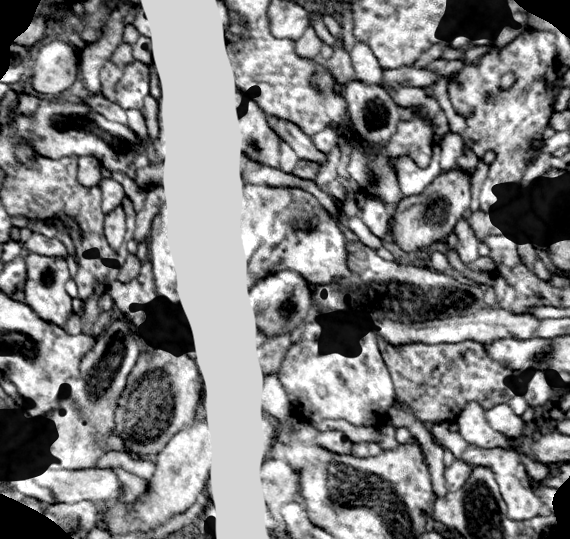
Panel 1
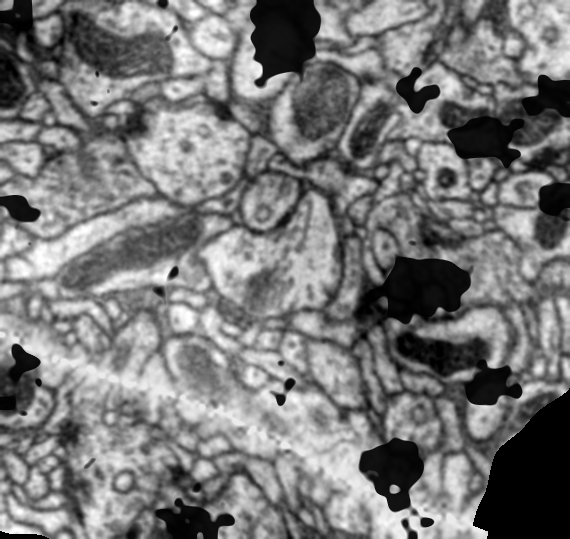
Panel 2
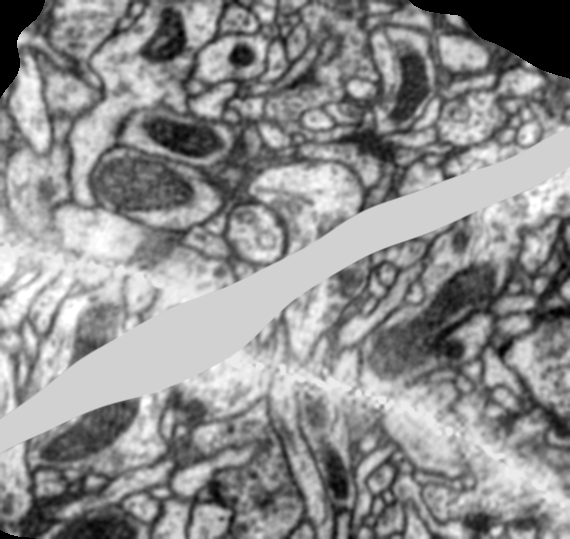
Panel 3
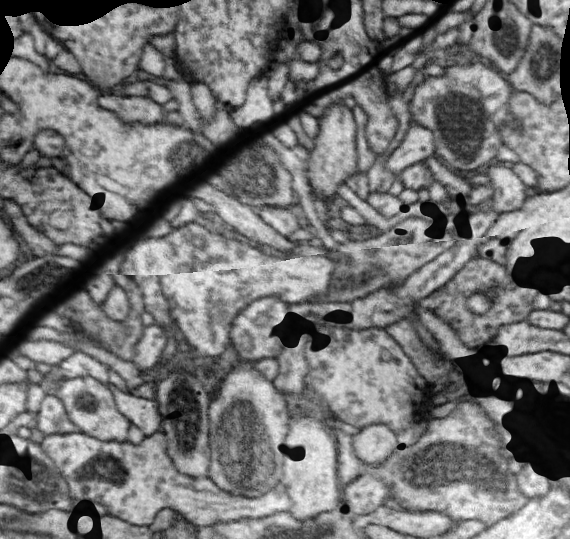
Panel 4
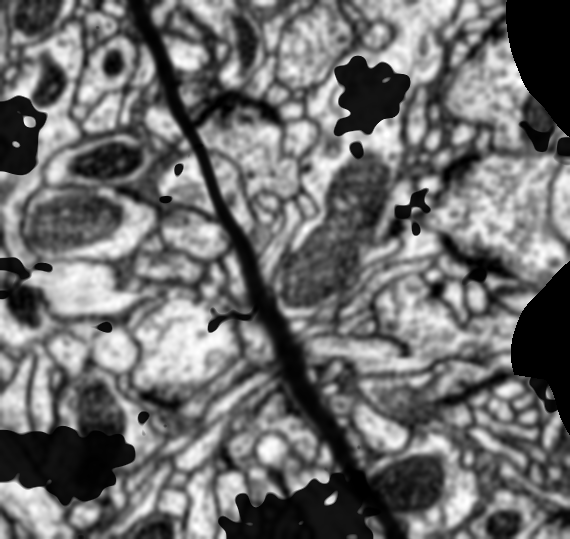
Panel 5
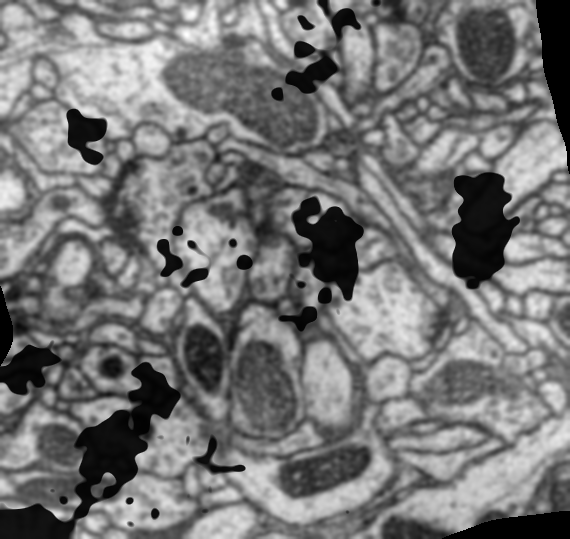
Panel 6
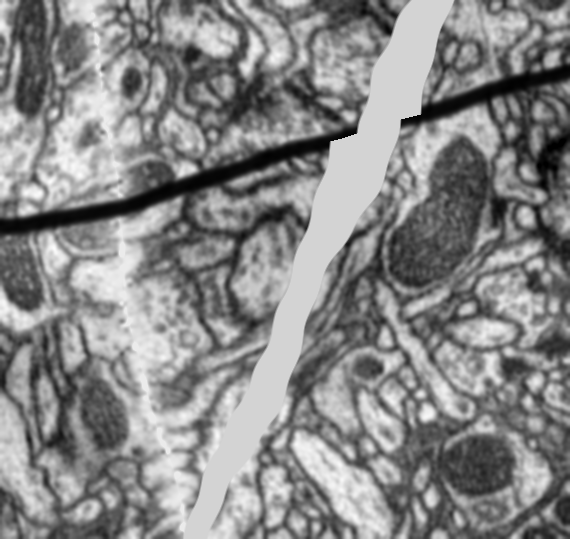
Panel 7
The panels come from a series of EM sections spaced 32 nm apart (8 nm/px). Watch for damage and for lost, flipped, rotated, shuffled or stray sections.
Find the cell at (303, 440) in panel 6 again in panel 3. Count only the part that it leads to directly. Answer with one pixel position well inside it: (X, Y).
(143, 67)

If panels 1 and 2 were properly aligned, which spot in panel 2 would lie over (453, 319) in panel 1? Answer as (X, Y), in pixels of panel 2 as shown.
(82, 251)

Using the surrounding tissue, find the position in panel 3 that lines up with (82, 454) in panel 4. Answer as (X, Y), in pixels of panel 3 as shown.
(192, 29)

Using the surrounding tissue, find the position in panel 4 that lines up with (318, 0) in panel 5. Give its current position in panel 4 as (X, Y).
(11, 198)

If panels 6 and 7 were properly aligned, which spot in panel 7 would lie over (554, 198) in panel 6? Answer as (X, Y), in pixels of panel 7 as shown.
(327, 527)

